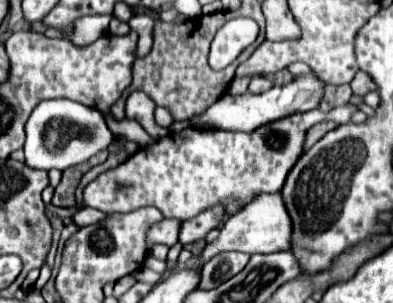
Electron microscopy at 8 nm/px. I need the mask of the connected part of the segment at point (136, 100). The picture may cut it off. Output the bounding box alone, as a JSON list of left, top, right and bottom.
[125,92,169,138]

